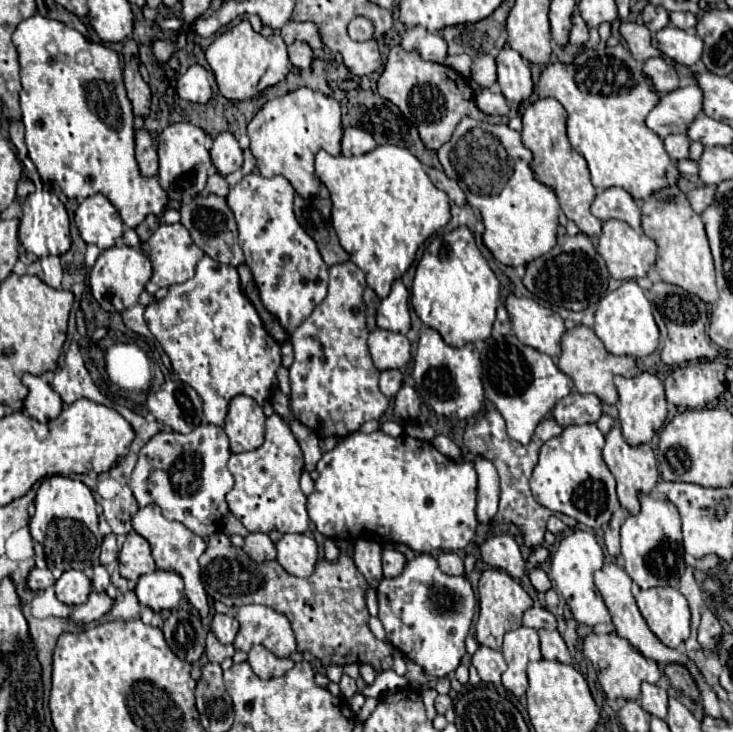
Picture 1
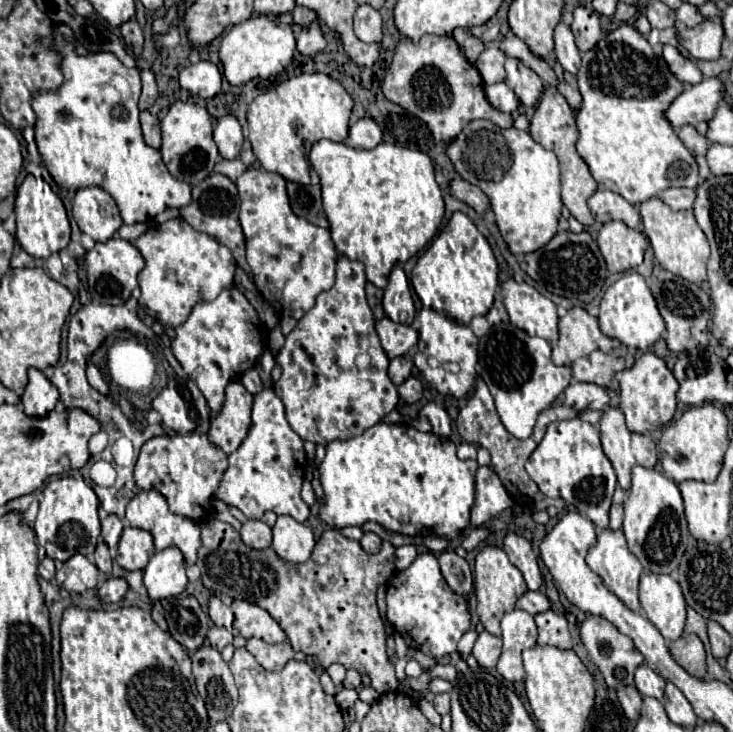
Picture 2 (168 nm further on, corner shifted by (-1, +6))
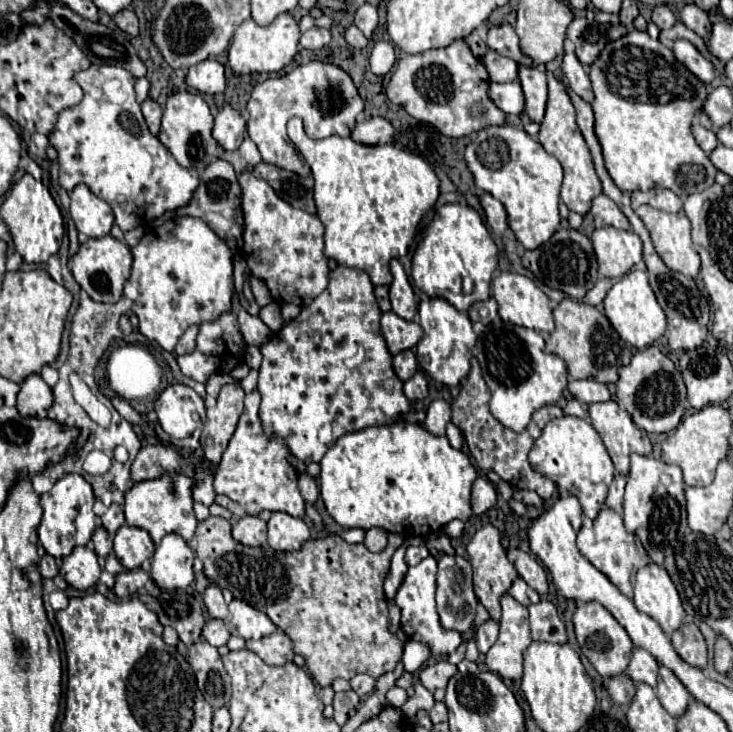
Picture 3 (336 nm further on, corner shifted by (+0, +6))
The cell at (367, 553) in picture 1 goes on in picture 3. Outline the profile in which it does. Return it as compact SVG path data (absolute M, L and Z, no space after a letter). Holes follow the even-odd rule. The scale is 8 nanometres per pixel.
M373 527L373 529L367 529L365 531L365 541L363 545L373 551L373 553L379 553L385 549L387 545L387 531L385 529L379 529L379 527Z

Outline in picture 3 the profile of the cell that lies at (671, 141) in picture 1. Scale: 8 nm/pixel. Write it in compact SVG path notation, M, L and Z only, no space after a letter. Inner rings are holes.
M693 125L691 127L691 131L693 131L693 137L695 137L695 141L697 141L697 145L705 151L705 153L711 153L713 149L715 149L715 145L717 145L717 137L715 137L715 131L709 131L709 129L703 129L701 125Z

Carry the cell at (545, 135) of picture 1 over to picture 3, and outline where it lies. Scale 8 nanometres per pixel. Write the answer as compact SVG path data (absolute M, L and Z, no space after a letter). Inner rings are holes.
M549 75L549 99L547 99L547 109L545 117L541 121L541 131L539 131L539 143L547 153L559 159L565 177L563 177L563 187L561 187L561 199L569 207L569 211L575 211L579 215L585 215L591 209L591 199L601 193L601 181L595 173L591 153L587 149L587 143L583 141L583 135L579 133L579 127L575 125L575 109L571 105L571 99L563 85Z

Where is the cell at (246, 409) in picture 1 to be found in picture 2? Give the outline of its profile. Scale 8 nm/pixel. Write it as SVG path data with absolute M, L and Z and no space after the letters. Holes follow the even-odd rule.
M230 383L226 387L222 409L210 421L206 435L226 455L238 449L250 429L252 399L254 395L248 393L242 383Z

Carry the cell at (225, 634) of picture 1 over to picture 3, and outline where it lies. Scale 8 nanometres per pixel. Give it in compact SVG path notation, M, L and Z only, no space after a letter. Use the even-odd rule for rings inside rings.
M209 585L205 595L203 595L203 603L207 607L207 613L213 617L213 619L225 619L227 617L227 603L223 601L223 595L221 595L221 589L217 585Z

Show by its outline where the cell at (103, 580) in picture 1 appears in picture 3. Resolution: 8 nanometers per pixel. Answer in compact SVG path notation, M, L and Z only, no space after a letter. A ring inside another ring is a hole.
M99 527L99 529L93 533L91 543L93 543L95 553L97 553L99 557L103 557L103 559L105 559L105 557L111 553L111 549L113 549L113 541L111 541L111 537L107 535L107 531L105 531L103 527Z

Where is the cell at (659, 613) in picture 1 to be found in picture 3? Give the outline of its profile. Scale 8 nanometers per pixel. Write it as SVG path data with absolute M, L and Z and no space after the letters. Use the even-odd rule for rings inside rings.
M649 563L639 569L633 601L635 607L653 617L667 635L681 627L685 611L675 583L663 567Z

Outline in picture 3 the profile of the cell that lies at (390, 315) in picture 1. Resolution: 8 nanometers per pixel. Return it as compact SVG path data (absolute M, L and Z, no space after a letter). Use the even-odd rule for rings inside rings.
M397 259L391 261L391 273L393 273L393 283L389 287L389 299L393 305L393 313L399 315L401 319L411 321L417 313L415 293L413 293L413 287Z

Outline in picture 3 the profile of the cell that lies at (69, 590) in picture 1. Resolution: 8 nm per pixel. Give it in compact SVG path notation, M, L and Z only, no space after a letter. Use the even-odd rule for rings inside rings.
M91 547L73 549L73 553L63 559L59 575L79 591L91 589L101 575L101 567L95 551Z

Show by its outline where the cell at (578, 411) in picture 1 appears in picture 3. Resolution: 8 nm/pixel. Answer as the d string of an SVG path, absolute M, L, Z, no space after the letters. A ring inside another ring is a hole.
M583 379L583 381L569 381L569 393L585 403L585 405L591 405L591 403L603 403L603 401L609 401L611 395L609 395L609 389L607 385L599 383L599 381L593 381L593 379Z

